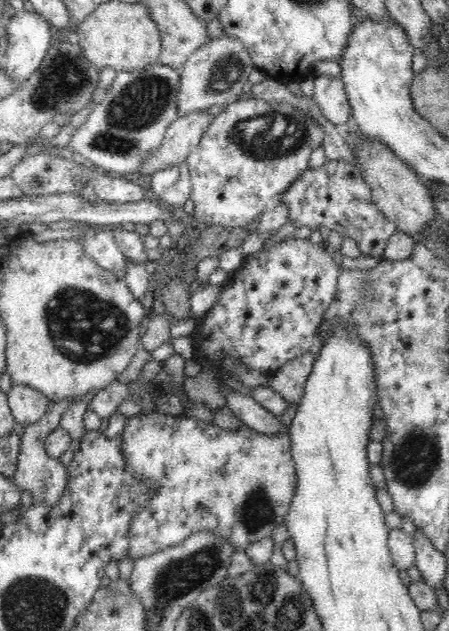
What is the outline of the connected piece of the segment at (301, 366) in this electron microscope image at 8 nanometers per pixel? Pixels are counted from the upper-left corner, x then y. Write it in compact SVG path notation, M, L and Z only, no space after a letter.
M310 352L290 360L279 370L269 374L269 386L275 392L281 393L289 405L293 402L299 403L315 360Z

